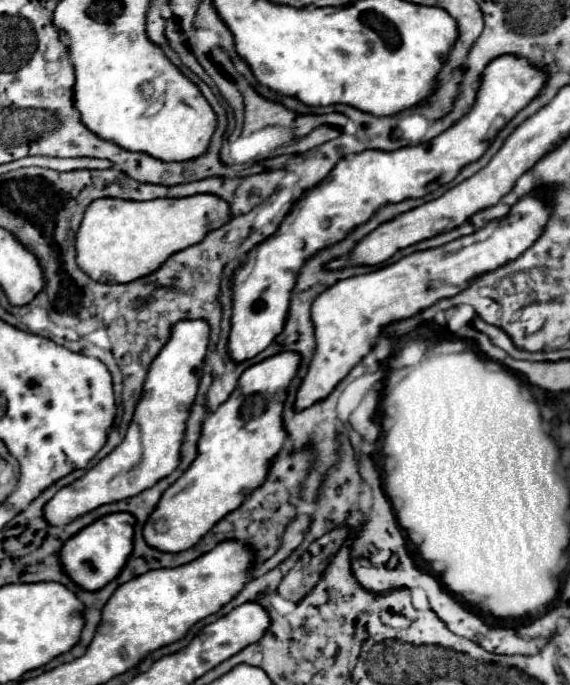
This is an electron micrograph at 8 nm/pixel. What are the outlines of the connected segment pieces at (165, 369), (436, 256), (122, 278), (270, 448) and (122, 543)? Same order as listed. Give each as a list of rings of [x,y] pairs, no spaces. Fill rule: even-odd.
[[[180,320],[172,326],[168,342],[162,346],[158,356],[152,360],[146,380],[144,380],[144,392],[140,402],[136,404],[134,418],[126,430],[124,440],[110,452],[106,454],[94,468],[90,468],[84,476],[74,480],[72,484],[60,488],[44,506],[44,518],[52,526],[62,526],[68,524],[68,520],[74,520],[76,516],[82,516],[102,504],[118,502],[128,496],[136,496],[136,492],[142,492],[144,488],[152,488],[160,478],[168,476],[180,462],[180,440],[184,436],[186,428],[186,418],[188,418],[188,408],[192,406],[192,400],[196,398],[198,392],[198,380],[202,374],[202,362],[206,356],[206,346],[208,346],[208,324],[204,320]]]
[[[526,196],[514,204],[504,218],[488,222],[470,236],[458,238],[428,252],[414,252],[394,264],[340,280],[324,290],[312,304],[310,316],[314,324],[316,348],[308,374],[298,388],[294,410],[306,410],[314,402],[324,400],[336,388],[336,384],[348,376],[360,358],[368,354],[372,340],[376,340],[384,324],[414,316],[416,312],[432,306],[436,300],[456,296],[456,292],[462,292],[468,286],[472,276],[496,270],[498,266],[526,252],[540,238],[548,214],[550,210],[544,206],[544,202],[536,200],[534,196]]]
[[[214,194],[156,198],[148,202],[98,198],[84,210],[76,232],[76,264],[96,282],[126,284],[156,272],[168,256],[198,244],[210,230],[224,226],[228,220],[228,204]]]
[[[280,352],[276,358],[266,358],[242,372],[230,398],[202,422],[194,462],[166,488],[146,520],[142,532],[150,548],[172,554],[192,548],[218,520],[236,510],[256,484],[264,482],[274,456],[284,446],[280,412],[298,364],[300,356],[296,352]]]
[[[128,512],[106,514],[94,520],[90,526],[76,532],[68,538],[60,548],[60,566],[62,572],[80,588],[96,592],[104,588],[110,580],[114,580],[124,568],[130,552],[132,552],[132,536],[134,536],[134,516]]]

